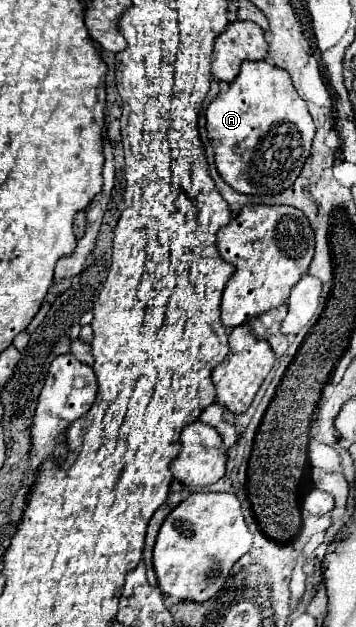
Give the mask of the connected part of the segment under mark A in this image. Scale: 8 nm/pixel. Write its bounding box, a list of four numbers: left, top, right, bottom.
[206,60,316,194]

